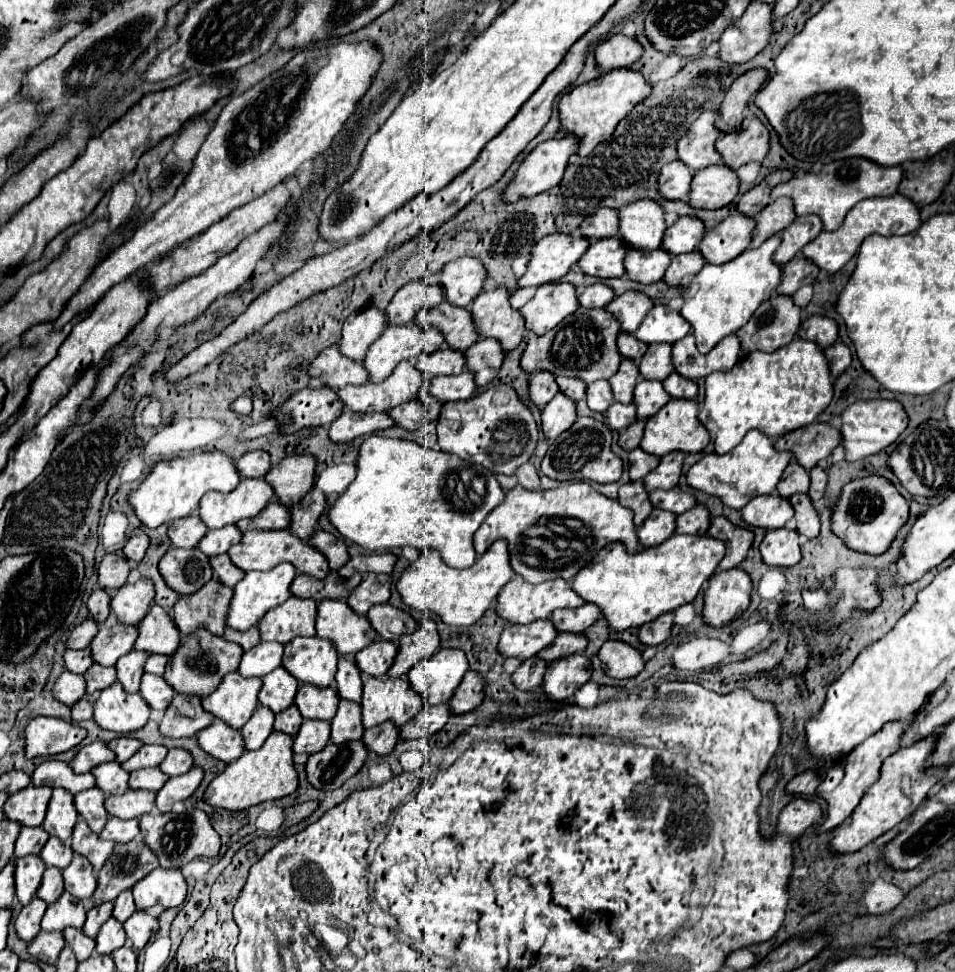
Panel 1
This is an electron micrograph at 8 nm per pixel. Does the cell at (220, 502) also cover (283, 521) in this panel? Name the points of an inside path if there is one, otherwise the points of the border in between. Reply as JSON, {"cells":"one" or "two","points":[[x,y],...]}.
{"cells":"two","points":[[236,525],[240,520],[253,518],[259,515],[259,513],[273,499]]}

